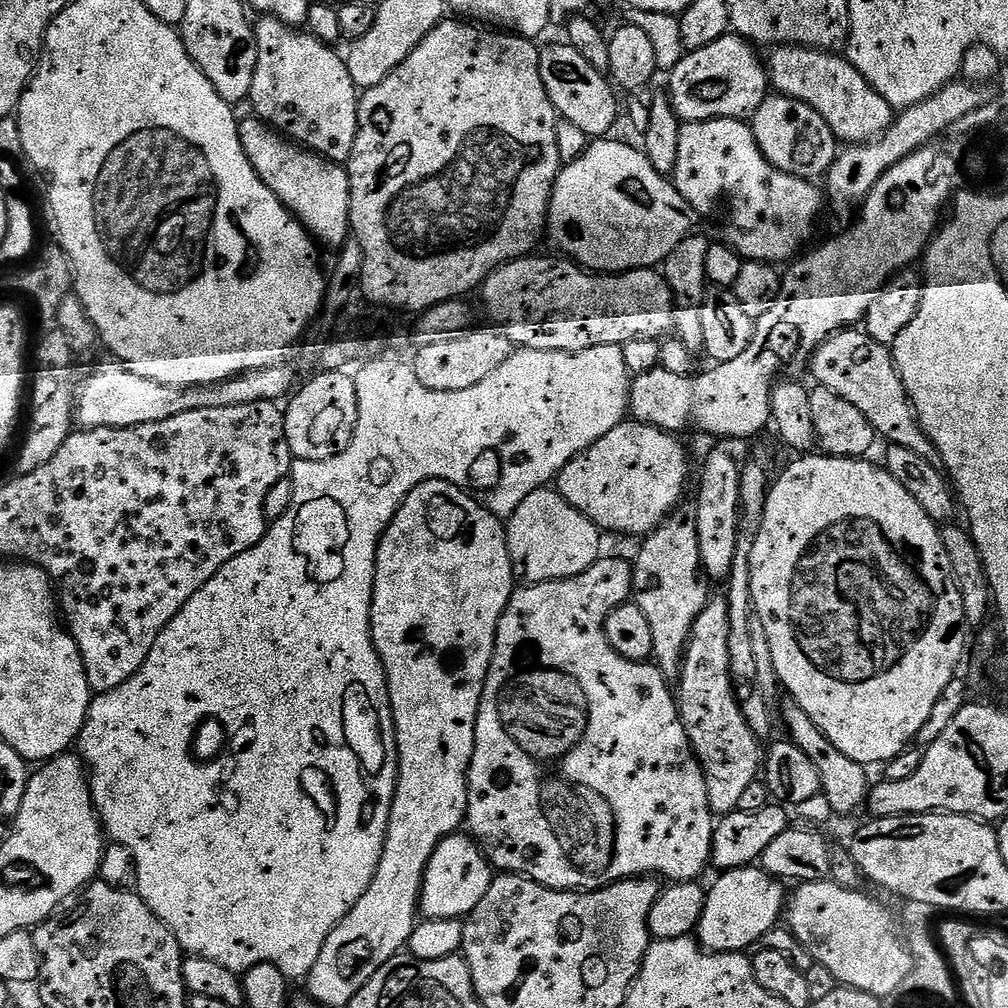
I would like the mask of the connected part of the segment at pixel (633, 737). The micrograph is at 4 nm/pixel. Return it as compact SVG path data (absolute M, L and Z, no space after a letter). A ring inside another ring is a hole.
M612 556L597 560L594 566L590 566L590 570L586 570L582 574L578 574L569 580L547 580L541 584L525 583L524 588L517 587L512 593L510 602L506 606L506 610L502 614L502 618L498 622L498 630L496 631L496 645L494 646L494 654L490 662L490 670L488 671L488 680L484 684L484 693L480 699L480 709L478 710L478 718L476 719L476 741L474 742L474 754L472 761L468 767L468 814L466 817L466 828L473 840L480 845L480 851L488 858L488 863L493 869L500 874L511 874L514 876L525 876L527 880L538 882L544 888L553 888L558 892L596 892L599 888L605 888L612 883L620 880L634 880L637 878L652 878L661 872L672 884L687 884L696 882L701 879L700 875L704 871L709 871L712 863L712 830L714 827L714 813L708 795L706 794L706 778L704 771L700 769L700 762L696 758L695 752L692 750L692 744L688 741L688 735L684 729L684 723L678 719L678 700L670 689L670 681L662 675L660 669L652 662L637 662L635 660L627 660L622 658L612 649L610 642L606 638L606 630L604 623L608 615L614 611L619 604L629 603L632 596L632 570L633 565L628 564L618 557Z

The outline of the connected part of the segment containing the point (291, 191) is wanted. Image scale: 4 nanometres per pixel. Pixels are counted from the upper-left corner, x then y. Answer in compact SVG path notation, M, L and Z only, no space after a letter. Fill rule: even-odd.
M259 118L241 119L240 141L250 166L274 190L274 194L292 211L293 216L312 233L321 245L340 244L349 239L348 170L343 163L328 160L273 130Z

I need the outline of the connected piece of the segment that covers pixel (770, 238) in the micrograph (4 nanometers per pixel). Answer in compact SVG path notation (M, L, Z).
M728 116L681 123L674 183L682 198L686 198L686 202L690 202L690 206L698 214L710 211L725 196L728 199L727 243L745 261L757 260L773 266L779 265L779 260L793 259L792 254L826 202L821 185L820 188L816 185L819 183L786 174L764 157L752 133L751 123L732 120Z

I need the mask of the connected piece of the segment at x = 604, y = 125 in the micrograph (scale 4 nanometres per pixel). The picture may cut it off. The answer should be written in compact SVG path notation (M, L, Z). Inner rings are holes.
M566 42L552 44L540 54L540 73L546 94L563 119L574 122L578 130L586 130L589 138L604 138L616 124L617 89L603 72L594 70L578 50Z

